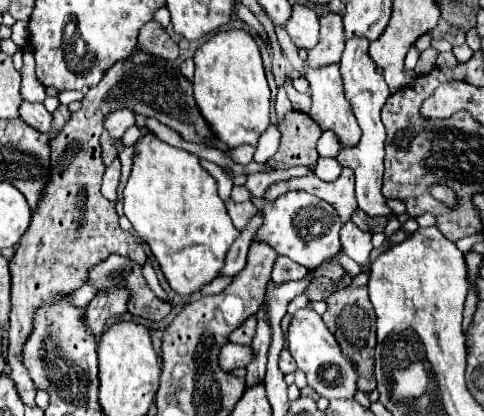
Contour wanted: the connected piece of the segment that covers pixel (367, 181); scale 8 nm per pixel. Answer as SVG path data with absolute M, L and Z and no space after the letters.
M356 36L346 40L346 50L342 54L342 62L340 62L340 74L344 80L344 92L346 98L352 102L354 108L354 116L362 128L362 138L354 148L344 148L336 160L342 166L350 166L356 174L356 200L358 200L358 208L362 212L366 212L370 218L376 216L392 216L394 213L386 206L386 198L382 196L382 172L384 172L384 140L386 140L386 132L384 132L384 124L380 120L380 110L384 106L384 102L390 96L390 90L384 82L384 76L378 74L374 60L368 54L368 38L366 36Z

